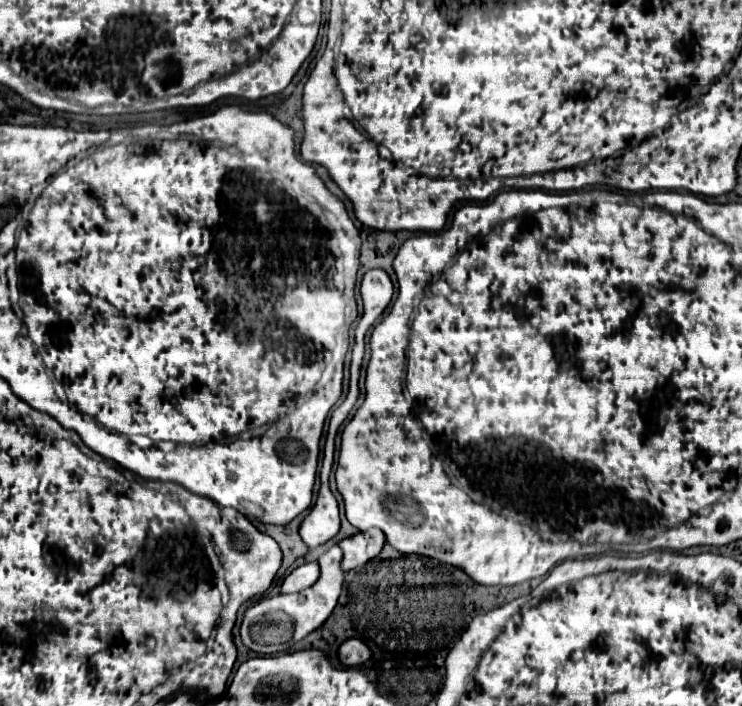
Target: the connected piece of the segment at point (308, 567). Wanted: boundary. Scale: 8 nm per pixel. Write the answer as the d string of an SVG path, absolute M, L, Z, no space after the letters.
M316 561L300 565L298 569L294 569L282 583L282 593L300 593L308 587L312 587L316 583L316 579L320 577L320 567Z

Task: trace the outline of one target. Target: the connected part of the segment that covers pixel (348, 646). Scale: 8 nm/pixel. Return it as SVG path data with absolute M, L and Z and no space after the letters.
M348 639L348 641L344 641L340 645L338 657L340 657L340 661L344 665L354 667L354 665L366 663L372 657L372 651L370 651L370 647L364 641L360 641L360 639Z

